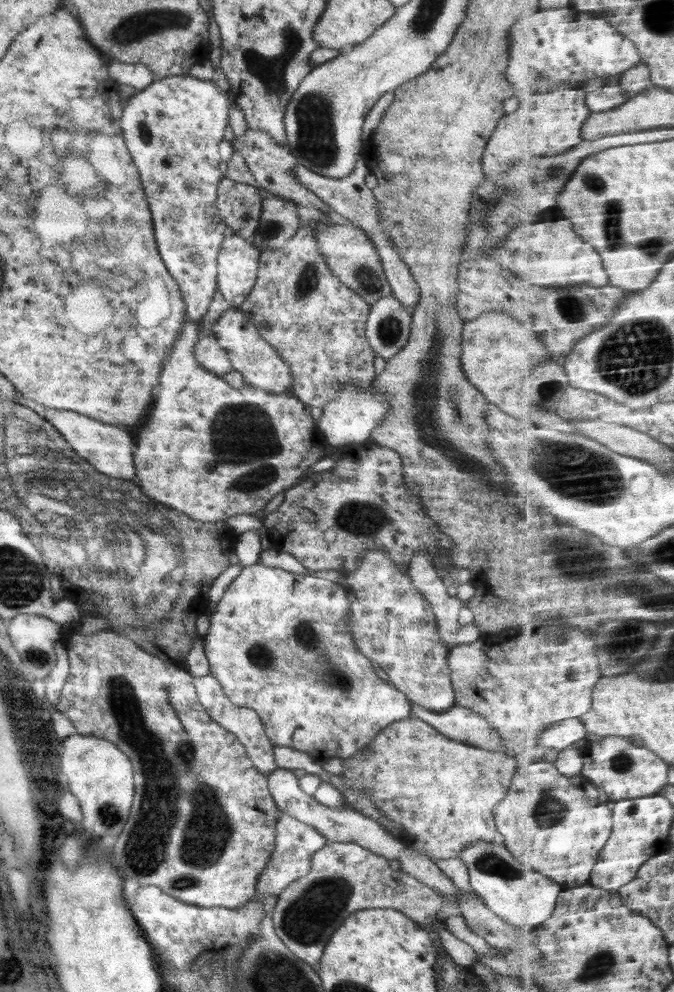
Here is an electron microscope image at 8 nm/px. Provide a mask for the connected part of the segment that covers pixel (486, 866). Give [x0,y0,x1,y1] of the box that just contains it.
[460,842,561,932]

